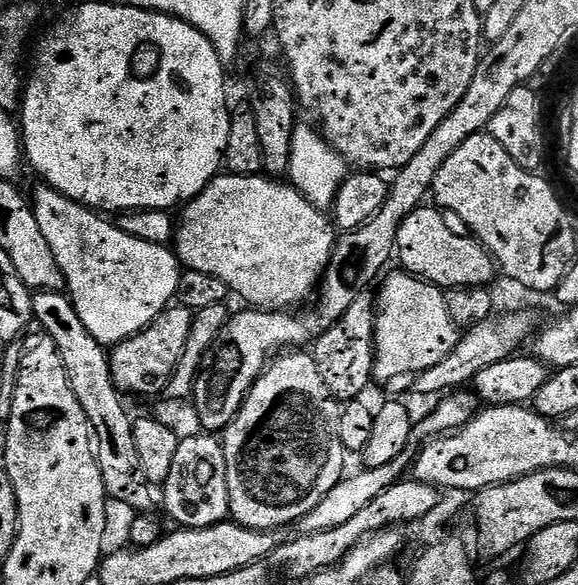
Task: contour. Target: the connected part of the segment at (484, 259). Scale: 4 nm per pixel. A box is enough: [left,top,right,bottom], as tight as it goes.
[396,206,496,290]

